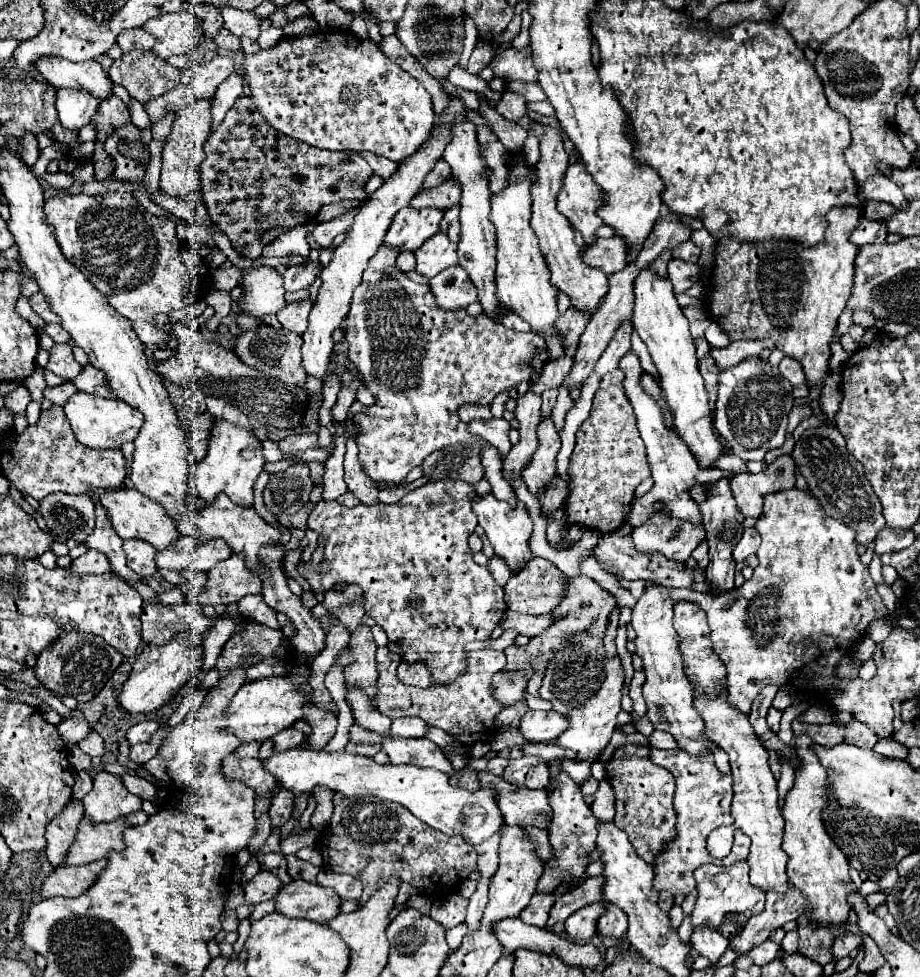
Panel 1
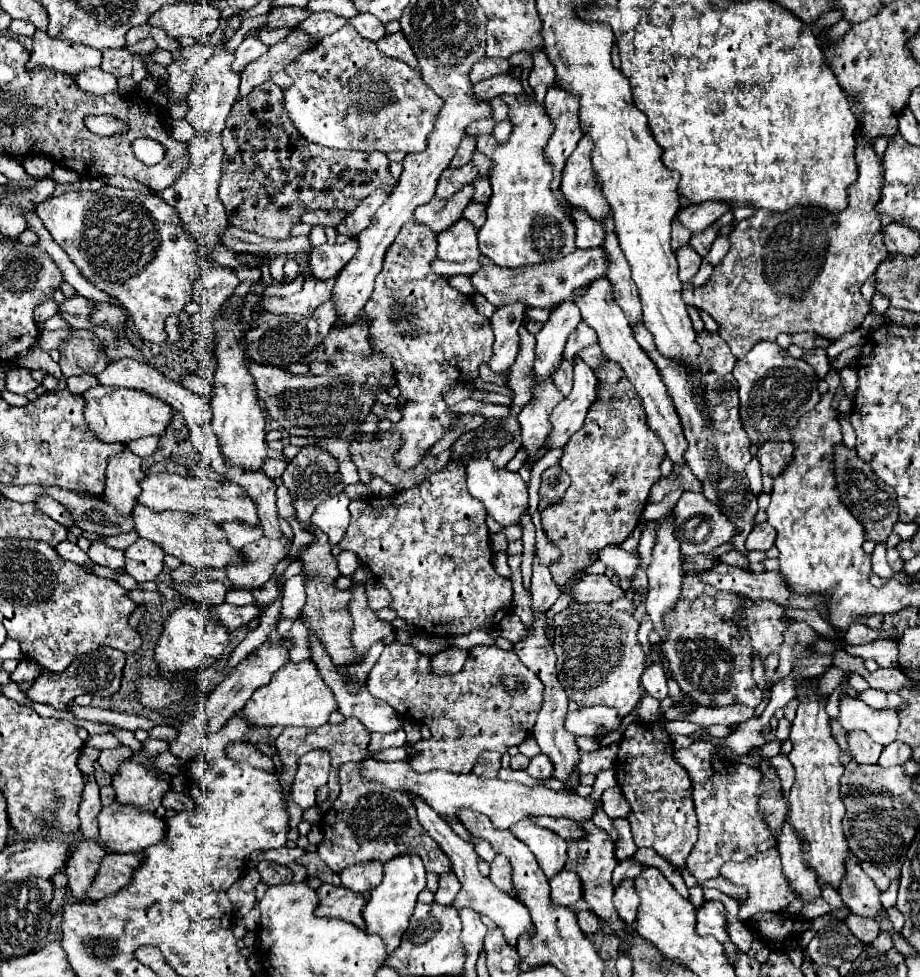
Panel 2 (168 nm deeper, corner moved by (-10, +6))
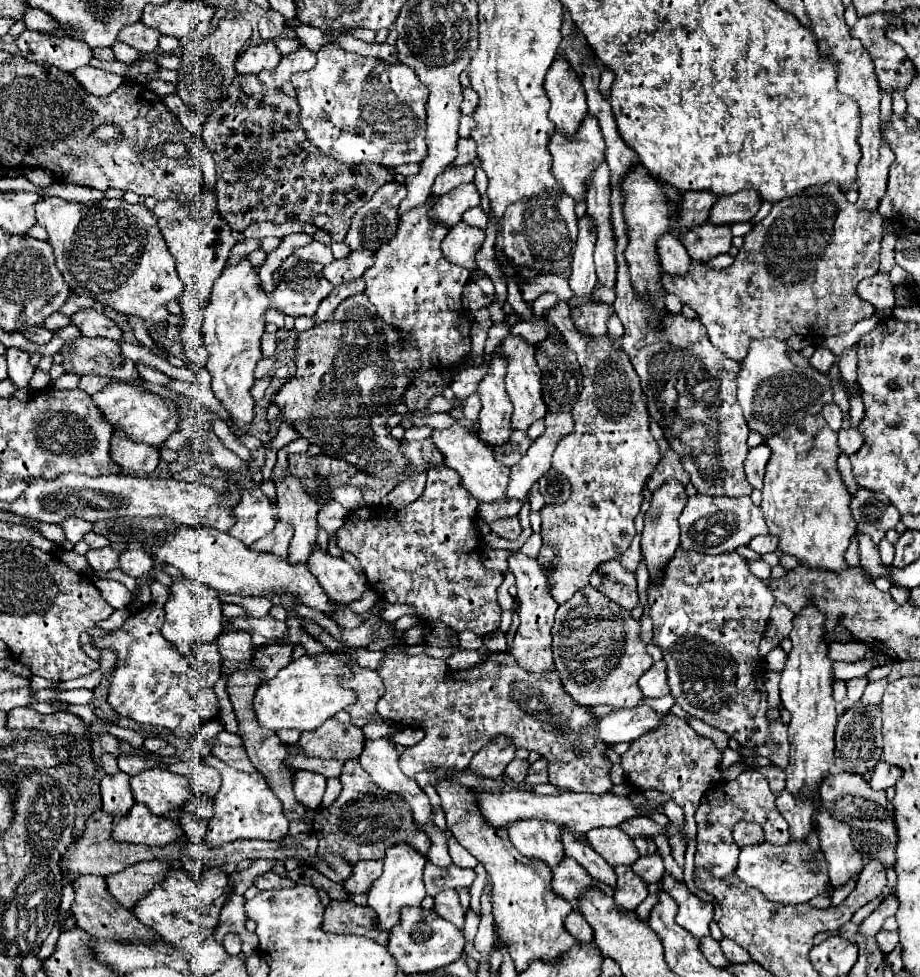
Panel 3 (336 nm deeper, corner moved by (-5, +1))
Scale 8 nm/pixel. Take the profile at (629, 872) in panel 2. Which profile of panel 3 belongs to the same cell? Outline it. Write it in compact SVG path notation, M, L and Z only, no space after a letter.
M659 852L651 854L651 856L641 856L637 858L633 864L631 864L631 870L643 878L645 884L655 884L655 882L661 882L663 874L665 874L665 866L663 866L663 860L659 856Z

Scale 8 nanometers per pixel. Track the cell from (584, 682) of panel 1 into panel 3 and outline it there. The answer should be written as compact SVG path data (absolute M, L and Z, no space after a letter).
M585 586L575 592L571 600L559 606L553 624L553 660L563 690L581 706L639 706L643 694L637 680L653 664L639 632L641 626L631 612L613 604L599 590Z

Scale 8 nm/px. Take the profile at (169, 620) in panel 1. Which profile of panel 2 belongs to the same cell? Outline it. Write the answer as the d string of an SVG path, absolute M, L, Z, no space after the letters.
M222 603L222 605L216 605L210 609L208 615L214 615L218 617L226 627L228 631L234 631L242 625L248 625L252 619L258 619L264 615L264 609L256 607L256 605L244 605L244 607L238 607L238 605L228 605L228 603Z

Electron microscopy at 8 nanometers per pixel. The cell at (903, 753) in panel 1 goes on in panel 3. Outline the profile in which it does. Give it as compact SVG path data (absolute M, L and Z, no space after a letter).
M879 760L879 764L873 770L873 776L869 780L869 786L873 790L887 790L889 786L895 786L901 776L903 776L901 768L895 768L893 764L887 764L885 760Z

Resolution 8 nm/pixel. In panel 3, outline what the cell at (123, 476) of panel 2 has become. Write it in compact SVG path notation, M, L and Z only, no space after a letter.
M121 432L111 438L111 460L121 468L121 474L145 476L159 464L159 452L149 444L135 444Z

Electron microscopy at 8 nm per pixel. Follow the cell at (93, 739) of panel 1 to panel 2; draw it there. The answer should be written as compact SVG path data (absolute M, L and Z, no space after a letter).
M122 745L122 747L116 747L116 749L104 749L104 751L100 753L100 757L98 757L98 763L102 765L102 769L104 769L110 777L114 777L114 775L118 773L120 763L124 763L124 761L130 759L130 757L132 757L132 751Z

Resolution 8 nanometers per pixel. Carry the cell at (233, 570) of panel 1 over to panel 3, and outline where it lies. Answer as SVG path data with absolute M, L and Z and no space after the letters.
M277 522L275 528L263 536L261 540L253 542L251 548L257 552L271 552L277 556L287 556L287 548L289 548L289 540L293 538L293 528L289 528L289 524L285 522Z

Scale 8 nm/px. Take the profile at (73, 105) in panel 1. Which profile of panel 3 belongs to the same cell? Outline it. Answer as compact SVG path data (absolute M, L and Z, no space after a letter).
M81 66L73 72L75 80L87 90L91 92L93 96L109 96L111 92L115 92L121 82L123 82L123 76L119 74L111 74L111 72L105 72L105 70L99 70L99 68L93 68L93 66Z

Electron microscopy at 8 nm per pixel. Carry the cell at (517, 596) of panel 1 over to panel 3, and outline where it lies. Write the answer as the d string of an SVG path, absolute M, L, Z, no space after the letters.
M609 560L609 564L605 564L605 580L601 592L627 610L635 608L639 602L635 574L627 572L617 560Z

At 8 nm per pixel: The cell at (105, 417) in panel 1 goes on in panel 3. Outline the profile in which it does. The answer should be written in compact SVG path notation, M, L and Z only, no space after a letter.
M107 384L103 390L93 394L93 402L101 410L105 420L113 424L115 432L123 432L129 440L137 444L159 446L169 438L171 432L177 430L179 416L177 416L175 402L163 396L141 392L131 384Z

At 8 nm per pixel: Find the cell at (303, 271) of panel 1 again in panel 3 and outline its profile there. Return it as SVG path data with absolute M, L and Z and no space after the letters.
M353 250L349 252L349 256L345 258L339 258L339 260L333 260L331 264L325 264L323 266L323 276L331 282L331 284L341 284L341 282L347 282L351 278L357 278L363 274L363 270L373 264L373 252L369 250Z

